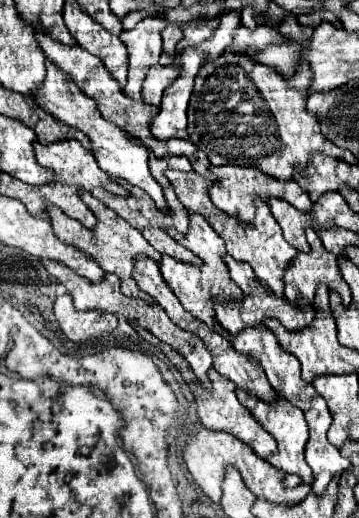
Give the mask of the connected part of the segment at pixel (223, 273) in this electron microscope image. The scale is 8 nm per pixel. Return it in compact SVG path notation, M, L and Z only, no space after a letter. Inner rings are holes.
M196 213L190 215L190 229L186 235L180 235L176 229L168 229L168 235L174 237L186 249L190 249L192 253L196 253L204 261L204 265L194 267L194 265L186 265L186 263L180 263L176 259L162 255L162 267L160 267L162 277L168 283L168 287L174 291L174 295L180 299L182 307L186 311L190 311L196 319L204 321L210 329L214 329L214 325L216 325L214 305L216 303L242 303L242 299L244 299L242 289L236 283L232 283L232 279L230 279L228 265L224 261L224 255L228 255L224 239L208 225L208 221L202 215L196 215Z

